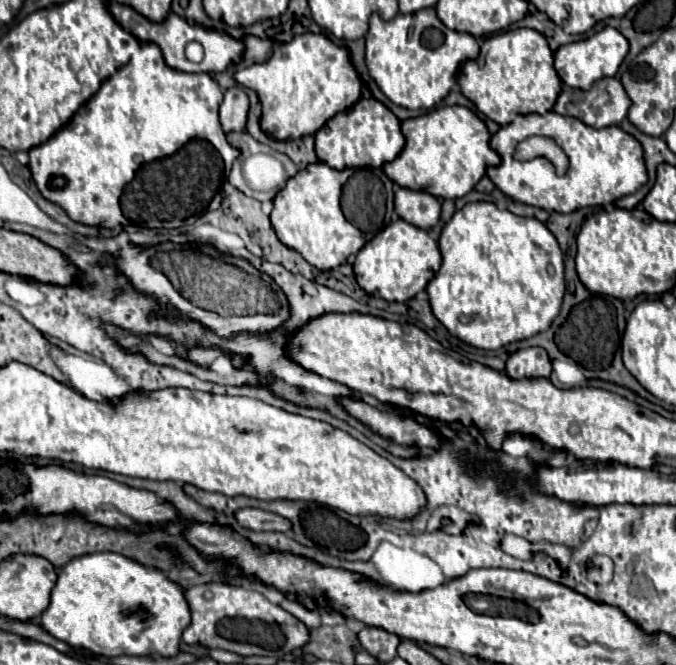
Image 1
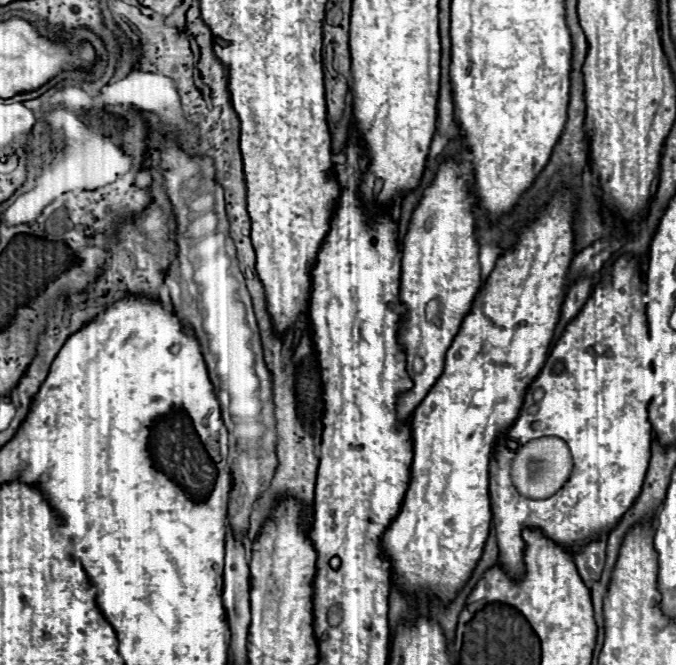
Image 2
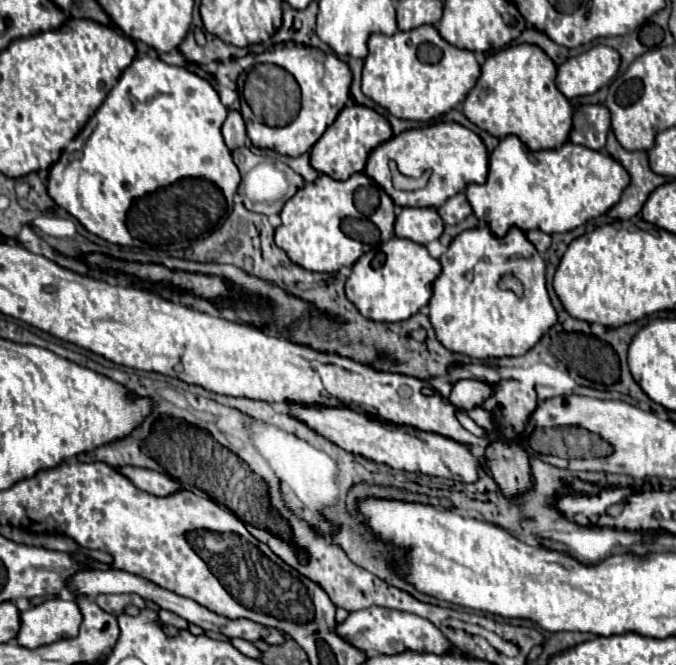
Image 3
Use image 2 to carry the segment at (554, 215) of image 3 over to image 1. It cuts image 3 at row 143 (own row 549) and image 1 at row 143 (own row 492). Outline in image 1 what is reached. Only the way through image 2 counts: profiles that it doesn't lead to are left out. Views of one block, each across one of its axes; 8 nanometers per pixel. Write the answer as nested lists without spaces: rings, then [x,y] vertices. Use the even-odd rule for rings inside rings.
[[[546,112],[542,116],[540,114],[516,116],[514,122],[502,126],[492,136],[490,146],[502,158],[500,166],[488,168],[486,172],[494,186],[514,202],[544,208],[548,212],[568,214],[586,206],[604,206],[622,196],[634,194],[648,180],[642,146],[622,128],[608,126],[598,130],[586,126],[578,118],[560,116],[556,112]],[[530,136],[548,136],[564,150],[564,154],[568,156],[568,170],[564,176],[556,176],[552,164],[548,164],[542,158],[530,162],[514,160],[516,146]]]

